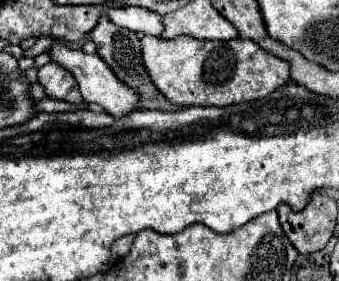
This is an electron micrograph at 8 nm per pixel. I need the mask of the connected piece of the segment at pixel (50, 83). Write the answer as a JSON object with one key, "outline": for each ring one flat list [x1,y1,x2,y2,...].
{"outline":[[54,62,44,64,38,70,38,84,42,84,48,98,70,102,70,104,82,104,82,94,76,86,76,82,62,70,62,66,54,66]]}

